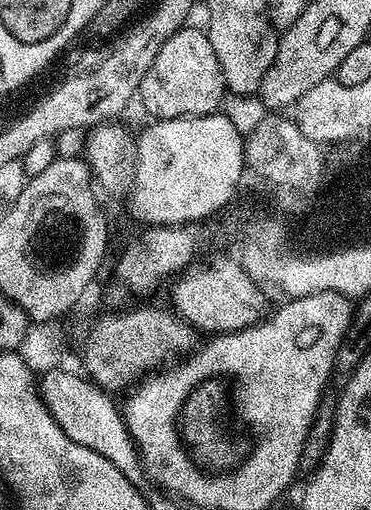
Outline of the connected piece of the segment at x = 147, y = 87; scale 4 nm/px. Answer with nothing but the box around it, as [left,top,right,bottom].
[137,26,225,120]

